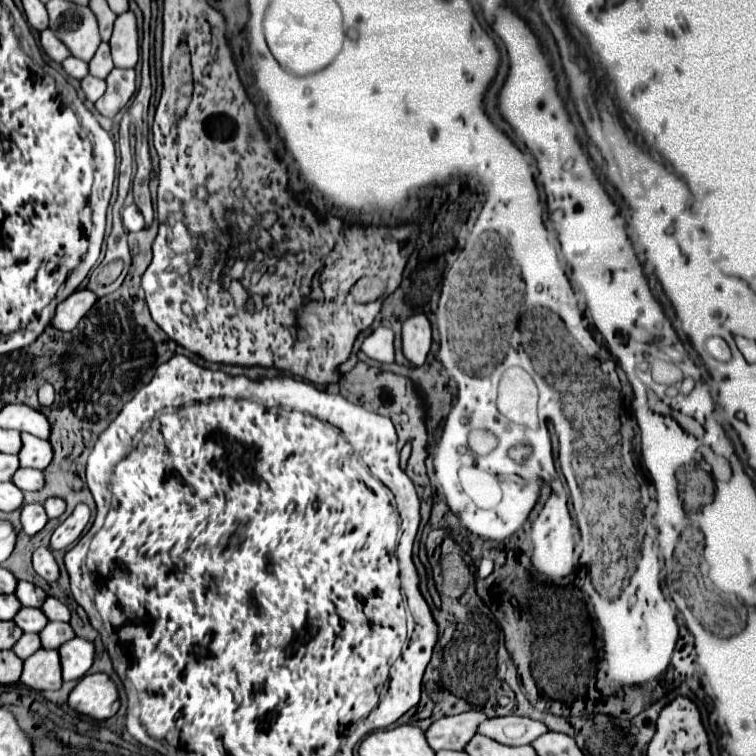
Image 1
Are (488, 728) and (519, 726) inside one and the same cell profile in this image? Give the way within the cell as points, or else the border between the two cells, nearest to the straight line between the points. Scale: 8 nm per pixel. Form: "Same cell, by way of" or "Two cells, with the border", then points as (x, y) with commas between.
Same cell, by way of (517, 724)

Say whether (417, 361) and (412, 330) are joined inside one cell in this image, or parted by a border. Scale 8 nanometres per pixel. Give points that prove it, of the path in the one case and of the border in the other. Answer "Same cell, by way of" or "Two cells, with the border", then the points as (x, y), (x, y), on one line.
Same cell, by way of (412, 346)

